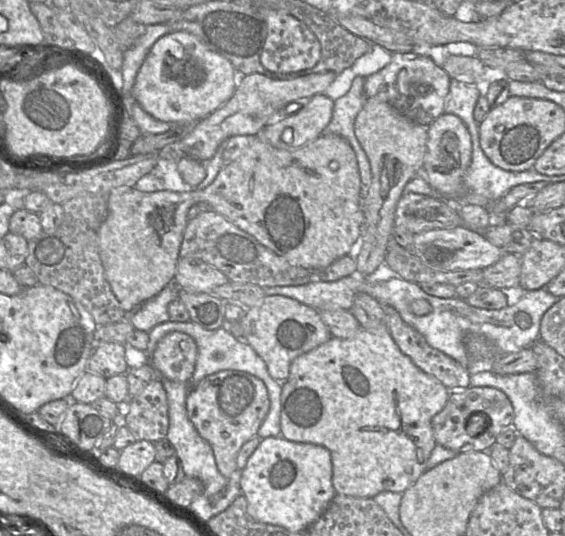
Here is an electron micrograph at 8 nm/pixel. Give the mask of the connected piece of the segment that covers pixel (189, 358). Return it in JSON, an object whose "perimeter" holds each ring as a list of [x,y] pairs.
{"perimeter":[[[172,331],[158,341],[150,364],[158,376],[177,382],[190,382],[197,356],[195,340],[183,332]]]}

